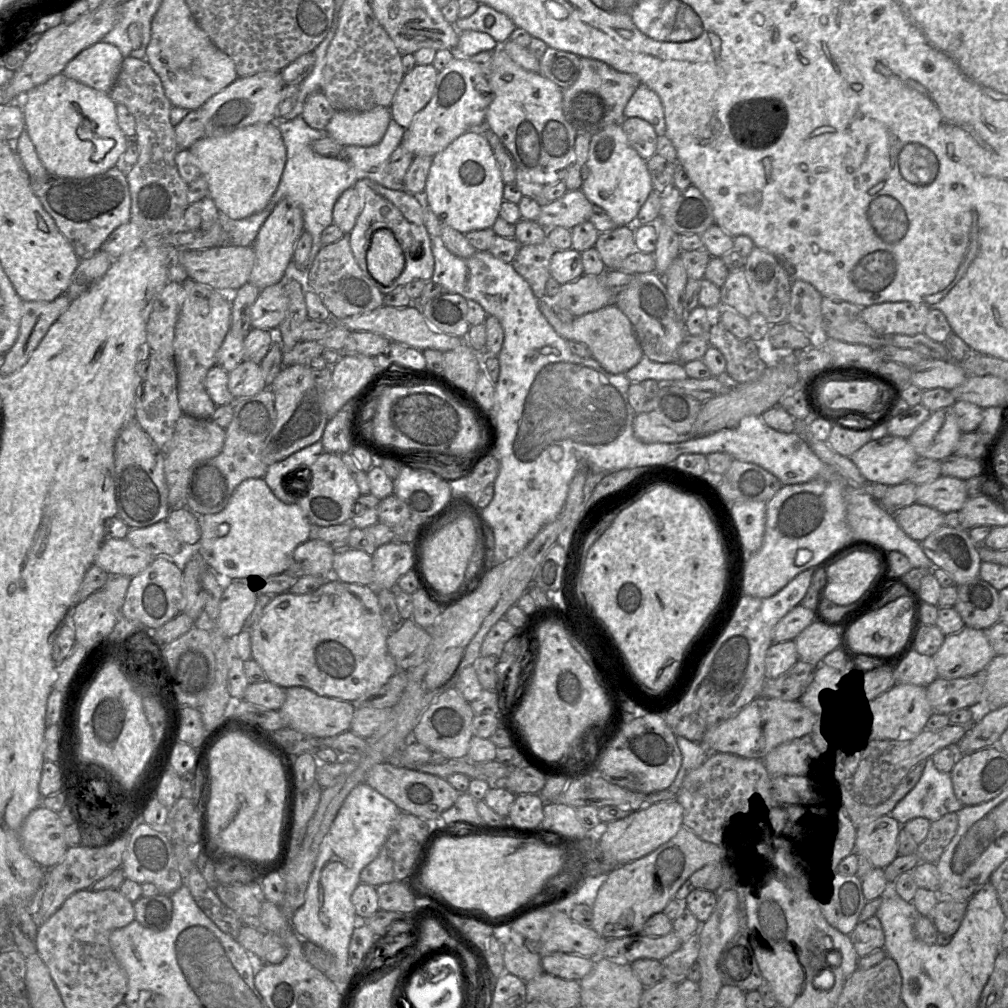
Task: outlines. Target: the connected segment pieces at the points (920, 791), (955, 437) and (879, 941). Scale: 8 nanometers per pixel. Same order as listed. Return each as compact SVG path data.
M931 759L924 762L925 768L918 783L896 804L890 813L901 825L918 817L934 822L948 813L957 813L963 807L963 804L954 794L950 773L938 771Z
M953 406L932 412L907 439L919 458L937 461L955 453L962 431Z
M871 916L859 922L851 933L850 940L859 958L884 949L884 932L880 920Z

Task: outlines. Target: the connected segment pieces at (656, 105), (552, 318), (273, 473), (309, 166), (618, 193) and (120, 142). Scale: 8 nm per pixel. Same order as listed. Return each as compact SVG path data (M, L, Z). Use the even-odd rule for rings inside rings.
M640 84L624 109L625 118L638 117L649 122L658 136L665 135L664 109L659 96Z
M548 299L538 300L538 307L559 336L566 341L574 340L587 345L592 357L611 374L625 374L644 356L630 320L616 305L575 317L571 323L564 323L557 318Z
M317 441L269 465L263 479L279 500L287 504L296 503L296 493L300 488L300 469L308 468L323 452L322 443Z
M301 114L286 122L280 122L279 119L274 118L272 124L281 133L286 148L286 162L276 191L266 207L260 212L245 219L233 220L219 211L219 223L222 229L228 233L228 243L231 246L252 246L259 229L276 204L282 199L291 201L301 209L304 231L312 237L311 251L306 262L306 270L309 271L316 255L323 246L321 233L333 223L334 204L346 189L354 187L358 180L367 178L385 188L404 191L403 181L397 182L389 172L389 158L397 146L401 144L406 129L391 118L387 131L378 144L368 147L344 146L337 157L325 157L315 153L311 148L311 143L327 137L326 131L316 130L308 126Z
M611 124L591 136L586 166L588 176L580 189L586 198L606 211L615 228L633 226L641 206L653 191L653 185L646 160L629 145L622 125Z
M60 73L28 91L21 100L25 130L49 175L88 178L116 167L129 139L117 123L116 102L100 92Z

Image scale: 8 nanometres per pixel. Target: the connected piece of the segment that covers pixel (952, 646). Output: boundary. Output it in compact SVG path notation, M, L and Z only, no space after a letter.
M965 627L946 635L932 656L939 678L956 679L982 673L995 653L985 630Z

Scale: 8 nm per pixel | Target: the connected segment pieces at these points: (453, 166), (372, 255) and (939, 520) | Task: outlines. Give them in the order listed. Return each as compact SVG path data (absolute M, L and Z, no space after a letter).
M484 128L466 131L433 156L422 194L425 205L442 224L463 234L491 228L504 201L505 184Z
M386 228L376 230L366 253L371 280L392 284L404 269L404 255L393 233Z
M913 503L893 514L902 530L918 542L944 525L944 513L919 503Z

